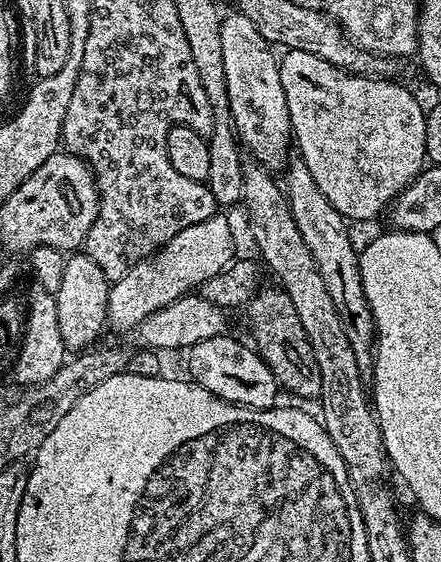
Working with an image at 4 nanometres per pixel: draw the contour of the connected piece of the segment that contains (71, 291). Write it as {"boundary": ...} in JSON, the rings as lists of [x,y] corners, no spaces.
{"boundary":[[[73,252],[65,259],[63,281],[59,284],[57,307],[59,308],[59,332],[63,335],[66,351],[84,352],[94,345],[101,329],[109,322],[109,287],[111,283],[103,276],[103,268],[95,264],[84,252]]]}

